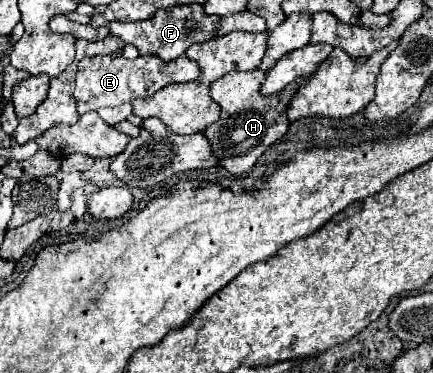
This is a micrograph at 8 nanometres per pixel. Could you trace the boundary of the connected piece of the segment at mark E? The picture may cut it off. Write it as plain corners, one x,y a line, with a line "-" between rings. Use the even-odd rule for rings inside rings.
139,55
133,61
125,57
85,57
79,61
73,95
77,99
77,111
79,115
83,115
101,107
117,107
121,103
129,103
135,97
151,97
171,83
195,81
199,79
199,75
199,63
189,59
187,55
181,55
173,61
163,61
155,55

